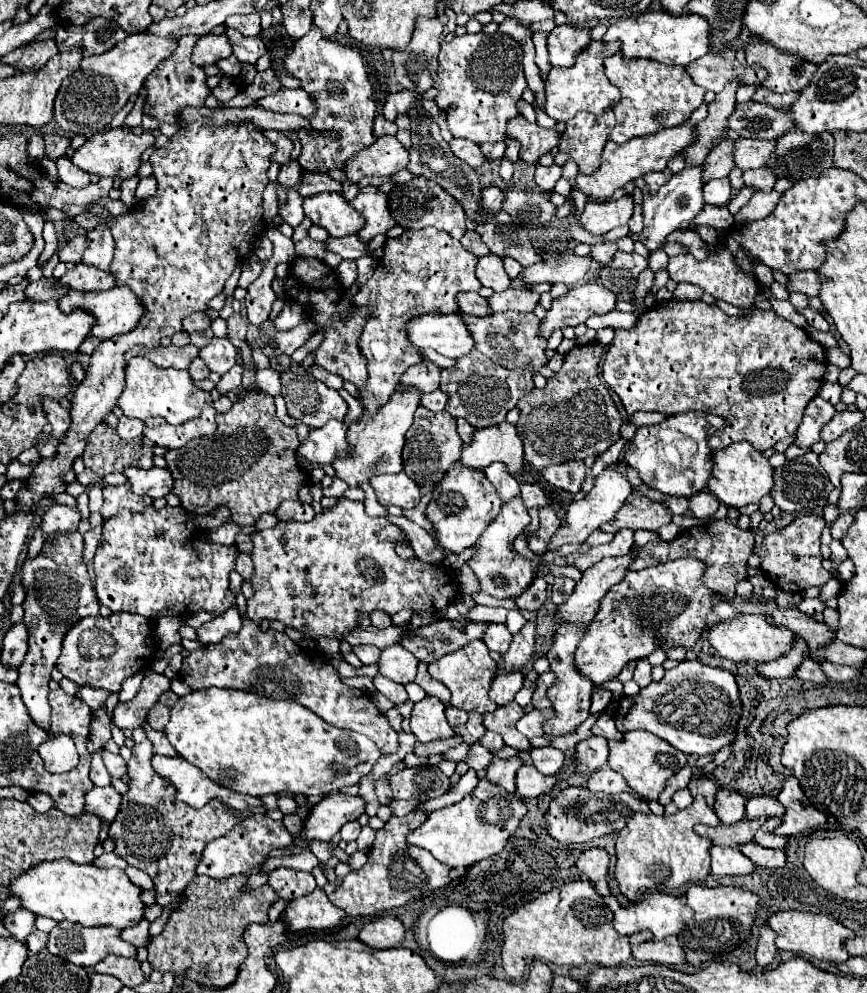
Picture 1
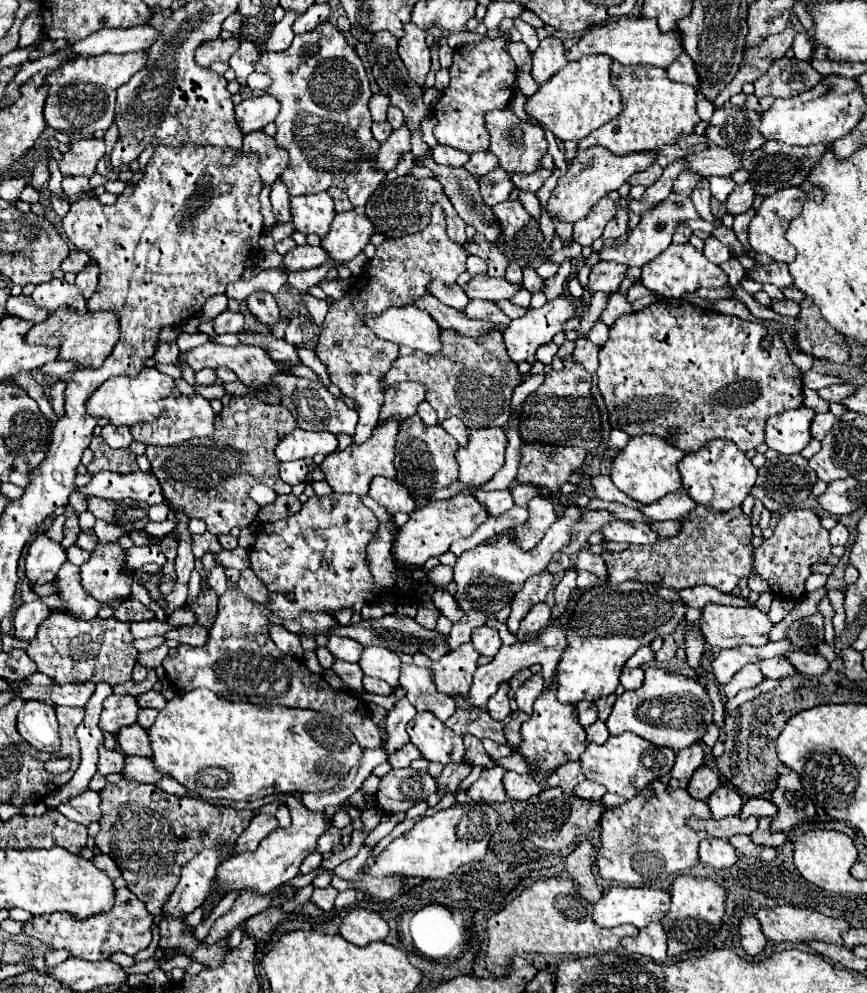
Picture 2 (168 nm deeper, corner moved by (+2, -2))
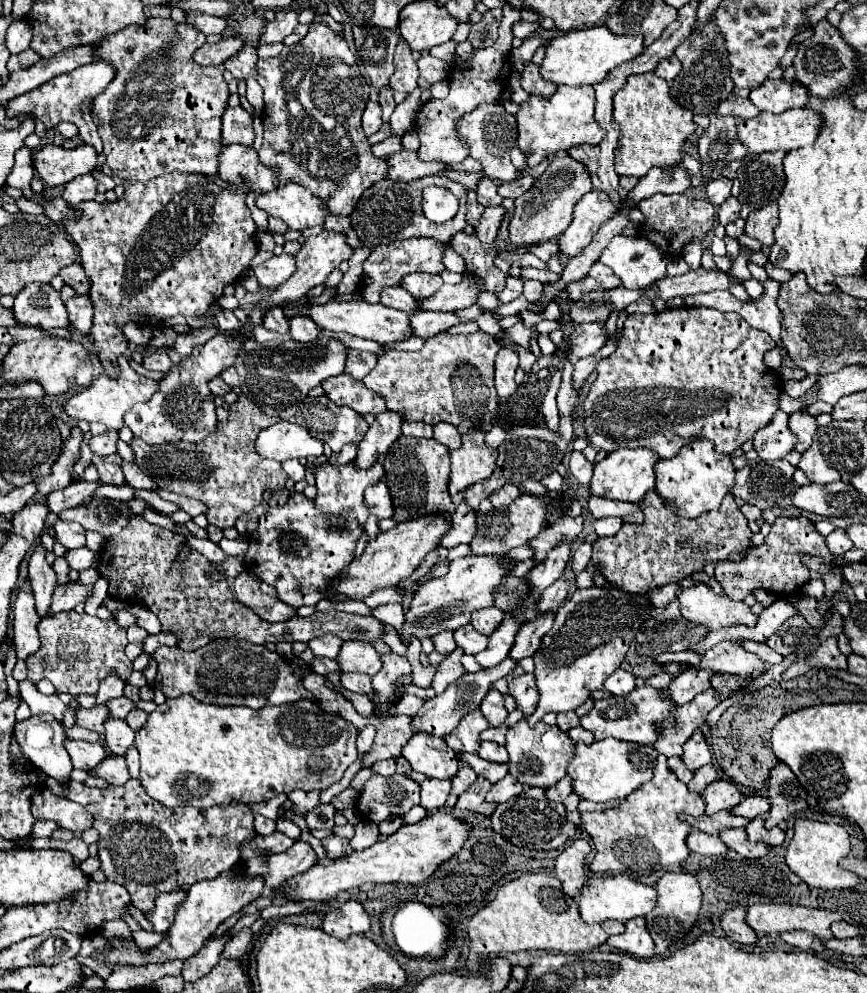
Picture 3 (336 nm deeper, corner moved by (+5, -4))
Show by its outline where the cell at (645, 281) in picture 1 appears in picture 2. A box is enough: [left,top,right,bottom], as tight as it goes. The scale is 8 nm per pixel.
[600,292,634,328]

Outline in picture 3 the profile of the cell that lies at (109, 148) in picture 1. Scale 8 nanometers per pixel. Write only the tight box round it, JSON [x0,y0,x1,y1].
[33,144,97,186]

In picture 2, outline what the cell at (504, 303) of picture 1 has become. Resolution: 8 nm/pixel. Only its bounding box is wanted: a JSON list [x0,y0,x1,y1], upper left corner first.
[462,300,510,326]

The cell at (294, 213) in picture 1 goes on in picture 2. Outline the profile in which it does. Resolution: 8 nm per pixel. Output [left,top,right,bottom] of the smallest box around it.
[254,20,386,206]

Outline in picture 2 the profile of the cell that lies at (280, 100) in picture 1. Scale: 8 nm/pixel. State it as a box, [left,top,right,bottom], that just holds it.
[234,96,280,134]

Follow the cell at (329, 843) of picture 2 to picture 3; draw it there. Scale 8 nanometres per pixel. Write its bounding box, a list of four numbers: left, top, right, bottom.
[245,840,315,888]

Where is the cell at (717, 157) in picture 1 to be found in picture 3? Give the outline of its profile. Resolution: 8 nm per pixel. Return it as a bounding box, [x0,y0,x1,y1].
[639,194,715,256]

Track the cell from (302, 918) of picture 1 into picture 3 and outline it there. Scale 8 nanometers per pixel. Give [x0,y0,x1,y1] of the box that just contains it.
[223,928,253,958]

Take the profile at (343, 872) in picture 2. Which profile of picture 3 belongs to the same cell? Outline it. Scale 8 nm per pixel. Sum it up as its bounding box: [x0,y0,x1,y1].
[378,816,403,838]

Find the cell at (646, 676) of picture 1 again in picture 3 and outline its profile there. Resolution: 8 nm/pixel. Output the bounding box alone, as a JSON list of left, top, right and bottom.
[605,668,635,696]

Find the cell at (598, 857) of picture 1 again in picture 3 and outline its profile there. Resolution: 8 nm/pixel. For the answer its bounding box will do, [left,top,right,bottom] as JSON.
[555,840,591,898]

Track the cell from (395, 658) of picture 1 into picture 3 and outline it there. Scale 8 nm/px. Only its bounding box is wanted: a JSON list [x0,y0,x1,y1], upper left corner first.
[337,640,383,676]

